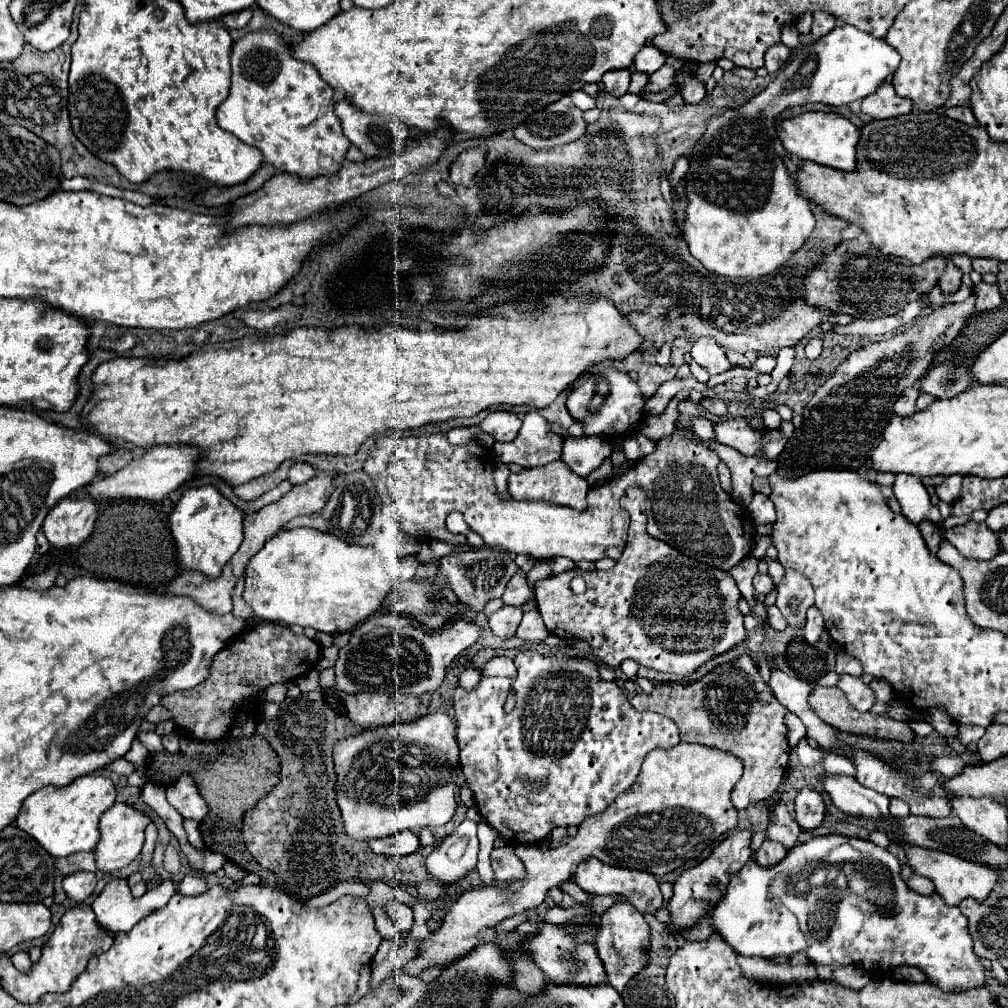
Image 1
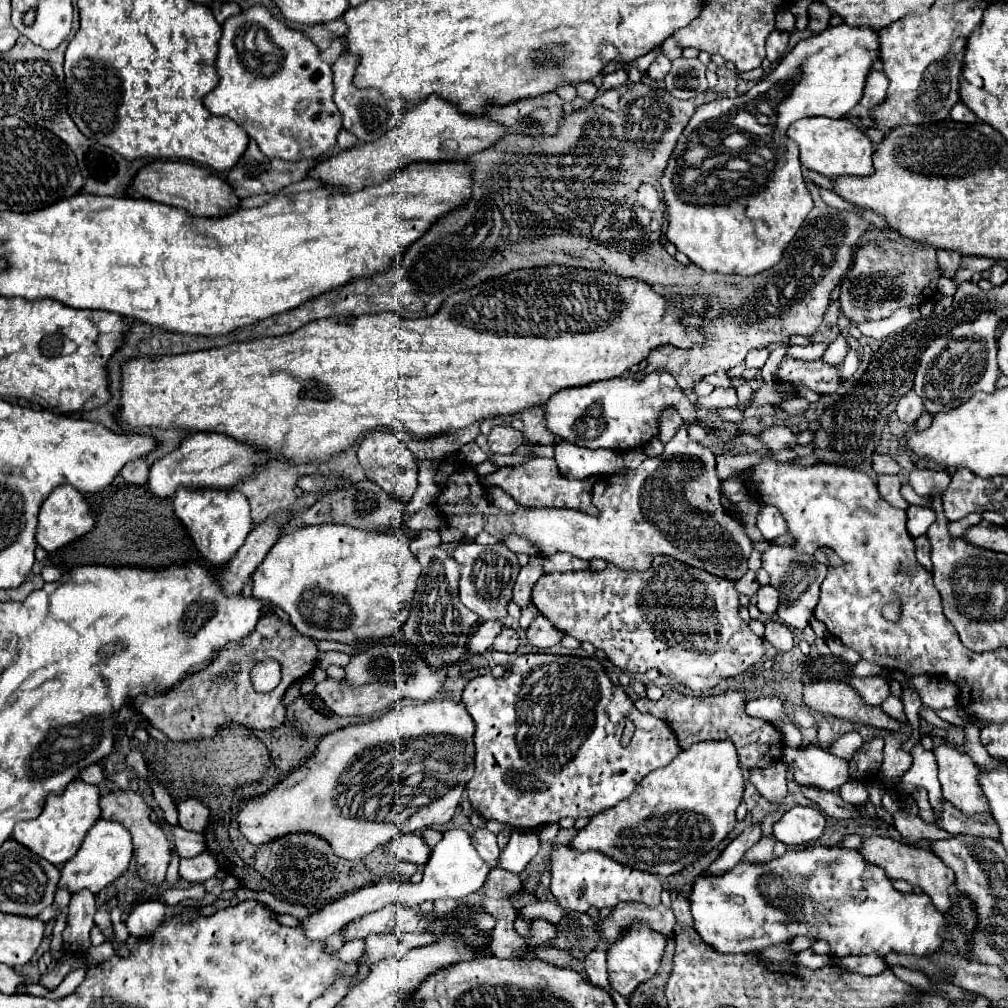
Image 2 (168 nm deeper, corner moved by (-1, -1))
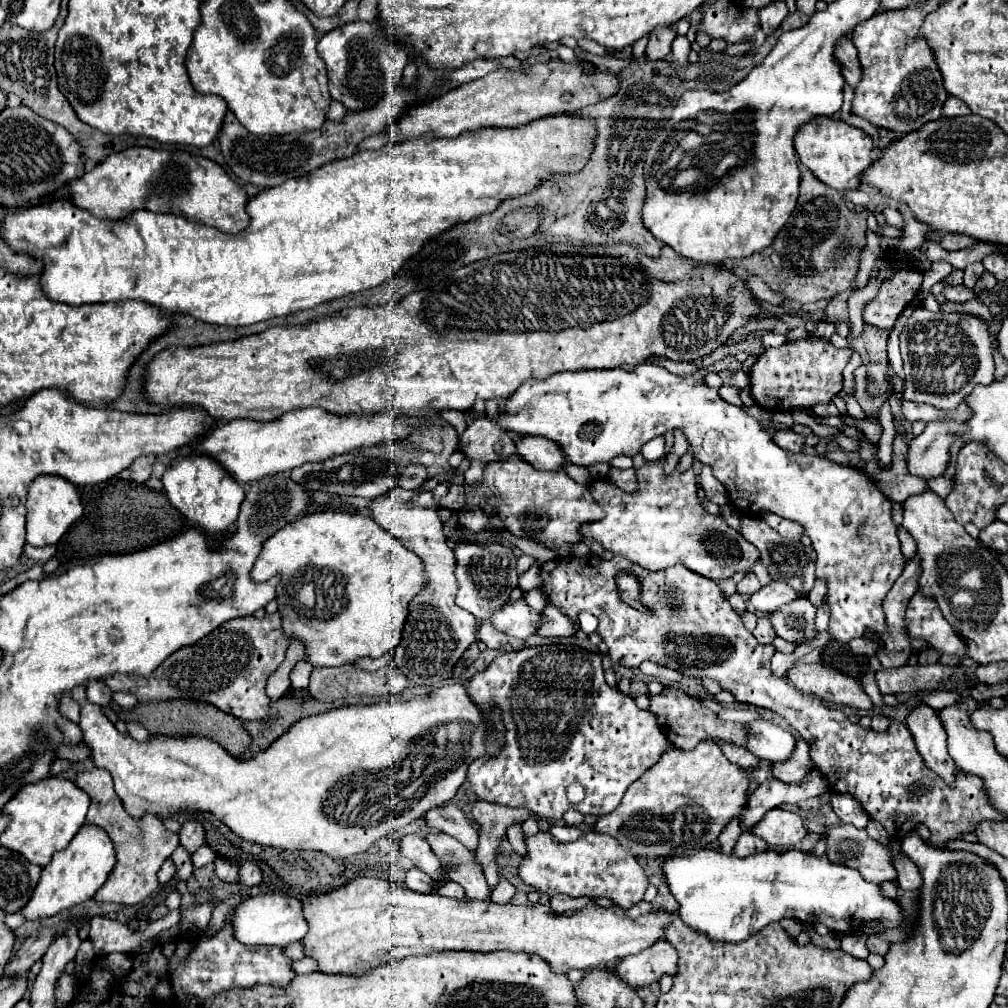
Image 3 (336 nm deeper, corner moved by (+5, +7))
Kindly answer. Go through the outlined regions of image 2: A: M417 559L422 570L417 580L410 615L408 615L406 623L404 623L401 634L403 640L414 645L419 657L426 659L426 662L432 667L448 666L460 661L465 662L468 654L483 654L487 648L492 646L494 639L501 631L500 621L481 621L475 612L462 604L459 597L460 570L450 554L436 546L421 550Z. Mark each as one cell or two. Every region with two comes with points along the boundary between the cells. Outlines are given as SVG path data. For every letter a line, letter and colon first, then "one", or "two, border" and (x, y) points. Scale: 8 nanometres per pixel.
A: two, border (481, 622), (477, 623), (469, 631), (466, 643), (466, 651), (468, 653)

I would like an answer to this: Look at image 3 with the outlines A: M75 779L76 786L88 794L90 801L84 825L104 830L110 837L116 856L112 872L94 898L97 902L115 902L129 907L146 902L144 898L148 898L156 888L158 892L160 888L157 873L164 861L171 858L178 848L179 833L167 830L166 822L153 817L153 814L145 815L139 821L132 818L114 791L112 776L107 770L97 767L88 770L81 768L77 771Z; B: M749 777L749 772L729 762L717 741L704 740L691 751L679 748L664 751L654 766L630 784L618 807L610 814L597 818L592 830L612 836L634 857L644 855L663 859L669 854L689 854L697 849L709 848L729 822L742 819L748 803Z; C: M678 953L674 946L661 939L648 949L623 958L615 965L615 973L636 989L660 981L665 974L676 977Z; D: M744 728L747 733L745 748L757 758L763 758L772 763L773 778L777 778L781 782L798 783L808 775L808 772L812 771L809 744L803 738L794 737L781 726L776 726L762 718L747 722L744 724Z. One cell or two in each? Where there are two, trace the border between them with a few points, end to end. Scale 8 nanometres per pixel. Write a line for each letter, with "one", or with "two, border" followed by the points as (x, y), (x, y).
A: one
B: one
C: one
D: two, border (795, 737), (791, 753), (784, 759), (771, 762)

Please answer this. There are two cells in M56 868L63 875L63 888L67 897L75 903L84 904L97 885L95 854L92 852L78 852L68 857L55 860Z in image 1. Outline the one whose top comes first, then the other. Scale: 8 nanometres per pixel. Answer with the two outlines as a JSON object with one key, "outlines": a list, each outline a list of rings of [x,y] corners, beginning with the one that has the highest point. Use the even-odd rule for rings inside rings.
{"outlines":[[[[92,852],[74,853],[68,855],[68,857],[55,860],[55,864],[63,877],[79,871],[97,872],[98,870],[95,863],[95,854]]],[[[75,872],[64,877],[62,889],[67,893],[67,897],[70,897],[75,903],[84,904],[84,901],[93,895],[97,880],[95,872]]]]}

